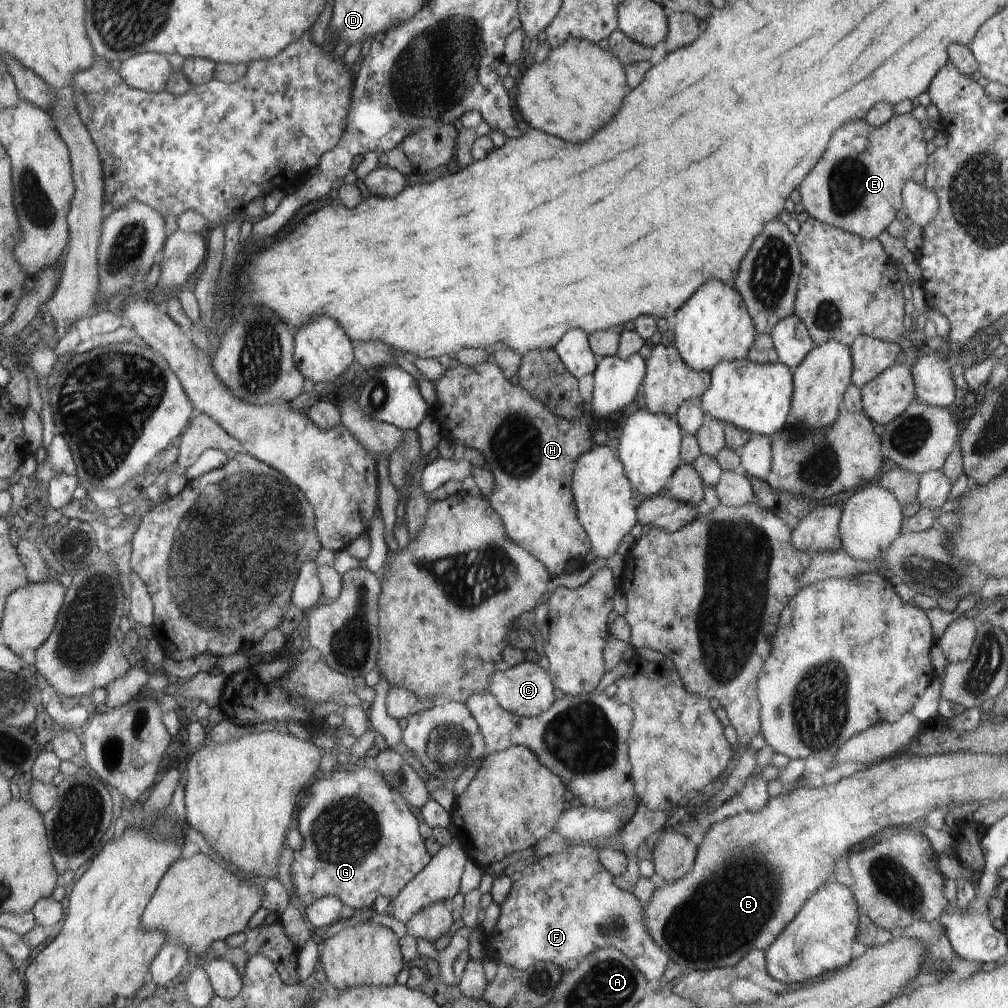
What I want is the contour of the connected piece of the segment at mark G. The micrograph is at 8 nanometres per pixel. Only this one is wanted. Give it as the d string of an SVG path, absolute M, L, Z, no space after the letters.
M353 764L349 768L338 768L329 777L315 780L307 789L298 816L303 844L300 850L291 851L294 859L291 863L291 885L304 910L318 899L332 895L350 908L372 907L378 896L396 899L402 890L430 862L424 840L418 832L418 818L412 814L410 804L388 782L384 776L374 770L362 768L356 770Z

